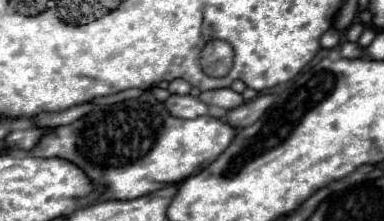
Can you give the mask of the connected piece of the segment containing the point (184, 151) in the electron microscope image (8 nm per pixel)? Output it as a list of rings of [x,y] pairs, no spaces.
[[[124,100],[106,108],[92,110],[90,114],[68,126],[48,130],[44,138],[40,138],[40,146],[36,146],[32,154],[40,158],[62,158],[82,168],[92,184],[104,186],[100,200],[134,200],[154,190],[160,190],[166,184],[178,184],[188,176],[200,172],[202,168],[210,166],[228,148],[234,136],[236,130],[216,120],[214,116],[198,116],[192,120],[184,120],[172,116],[162,102],[148,104],[140,100]]]

